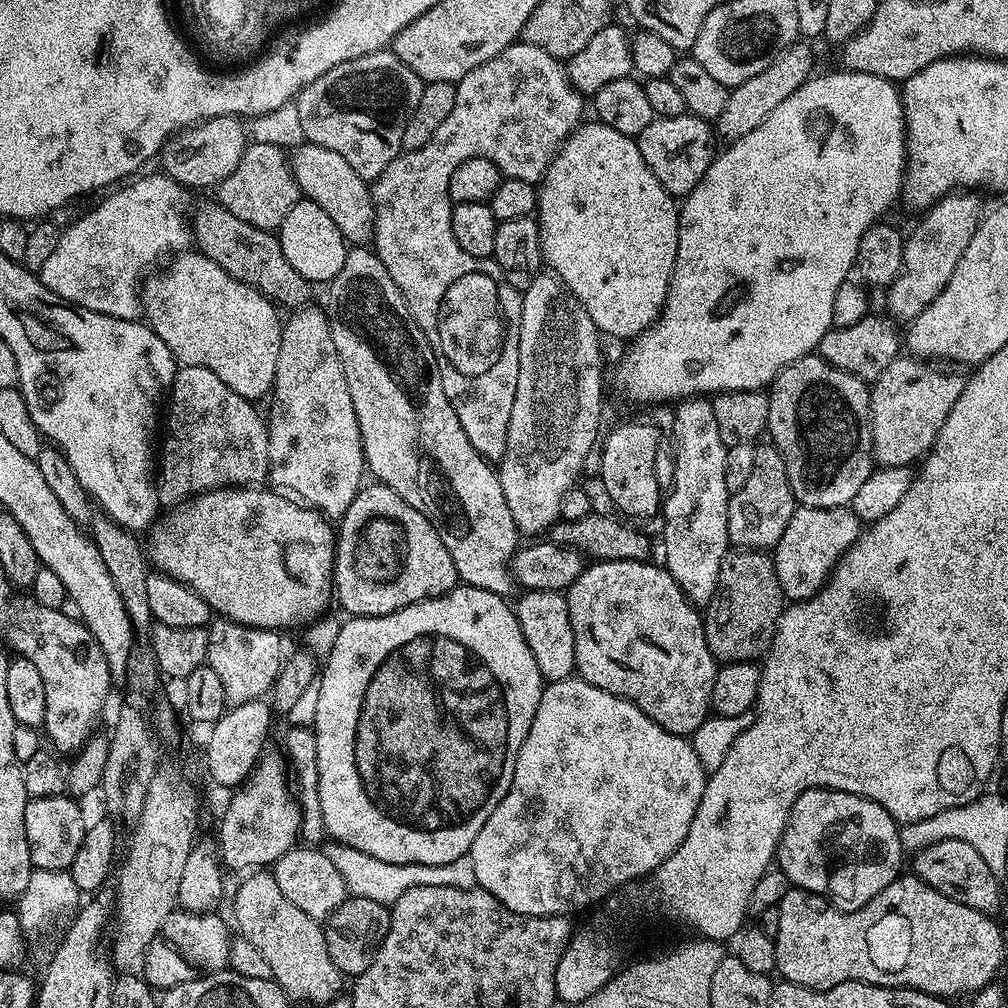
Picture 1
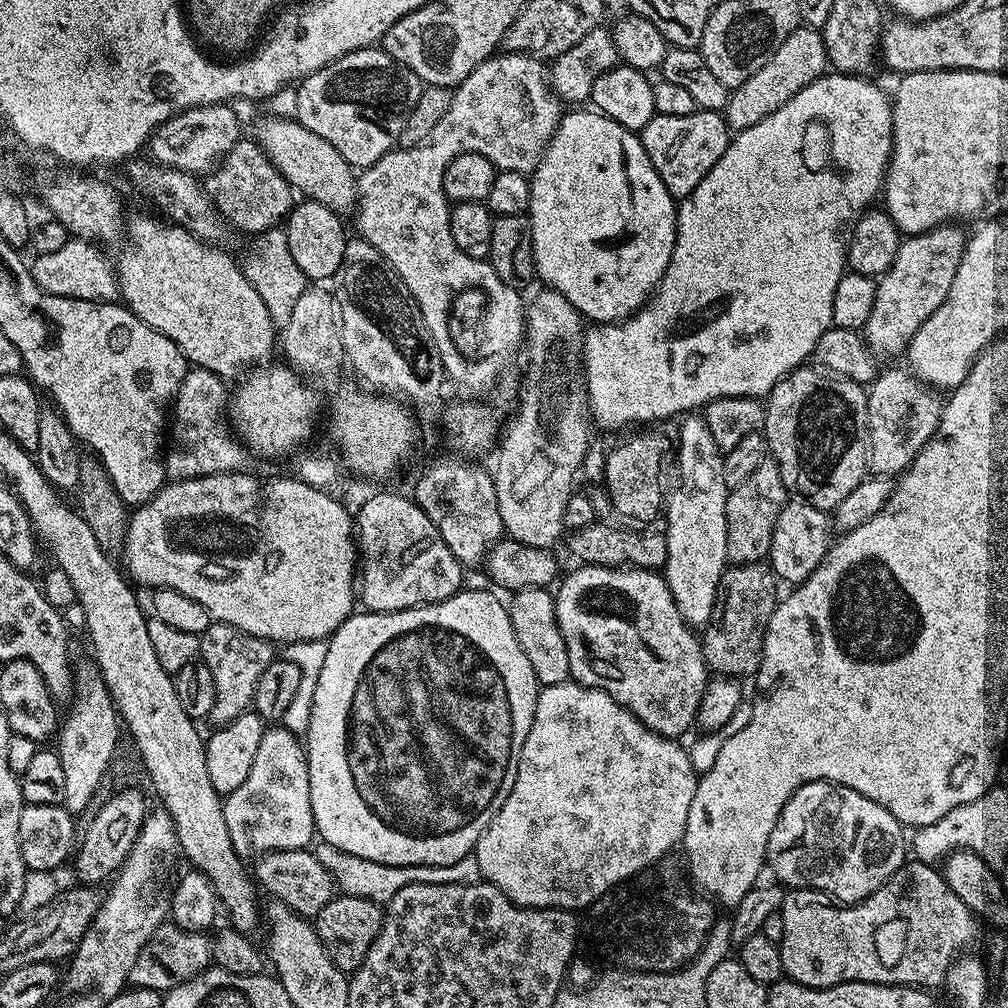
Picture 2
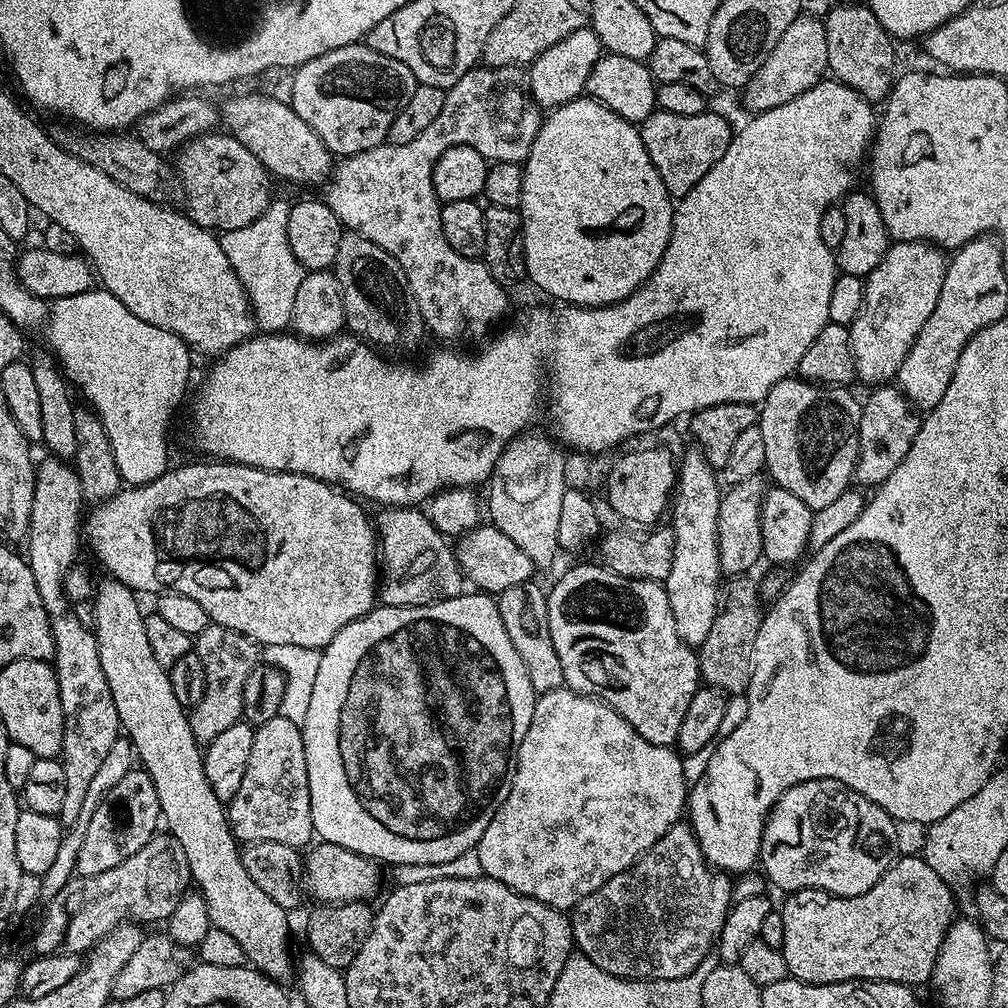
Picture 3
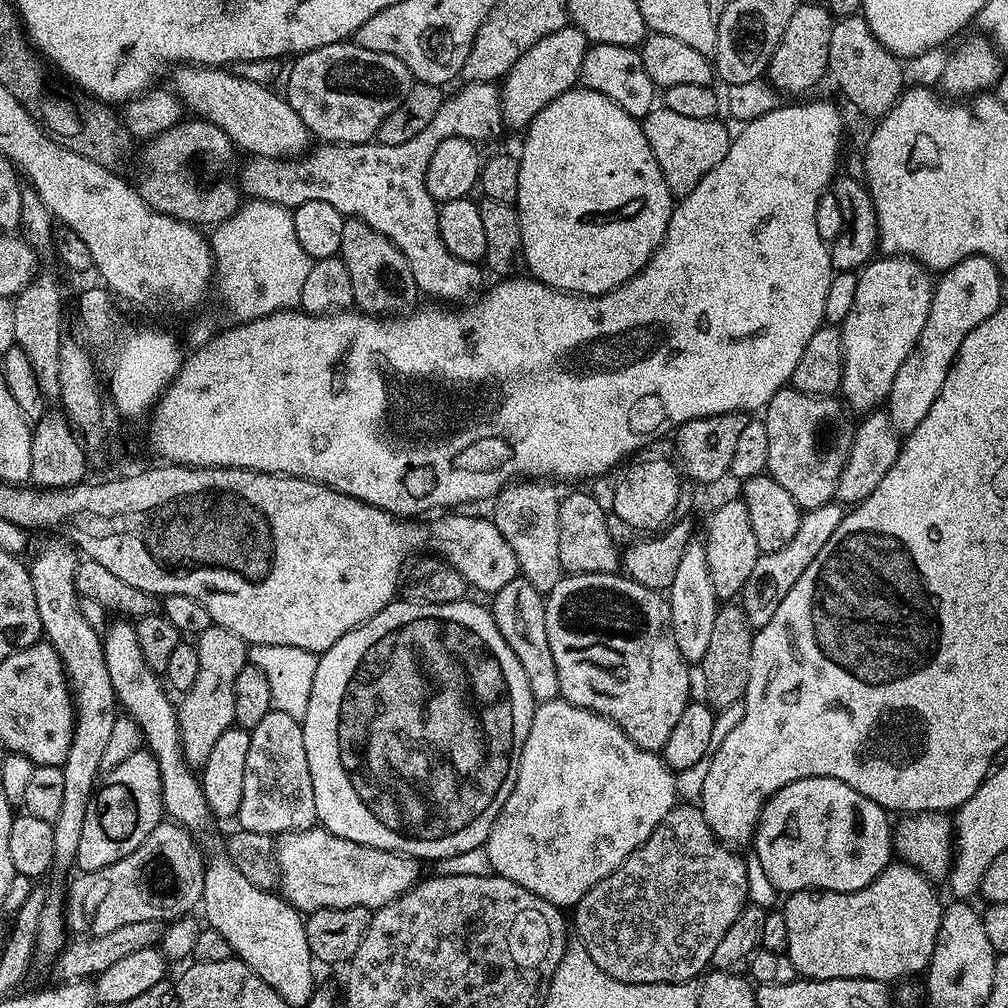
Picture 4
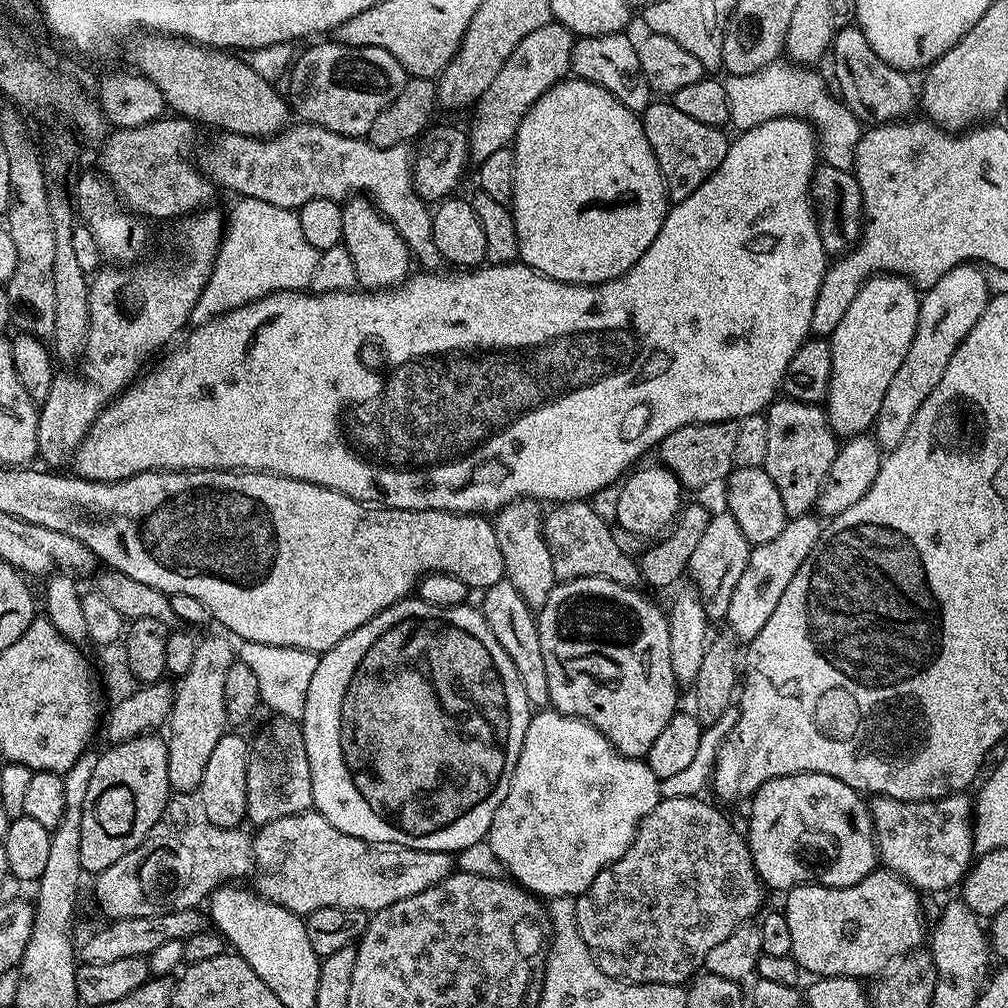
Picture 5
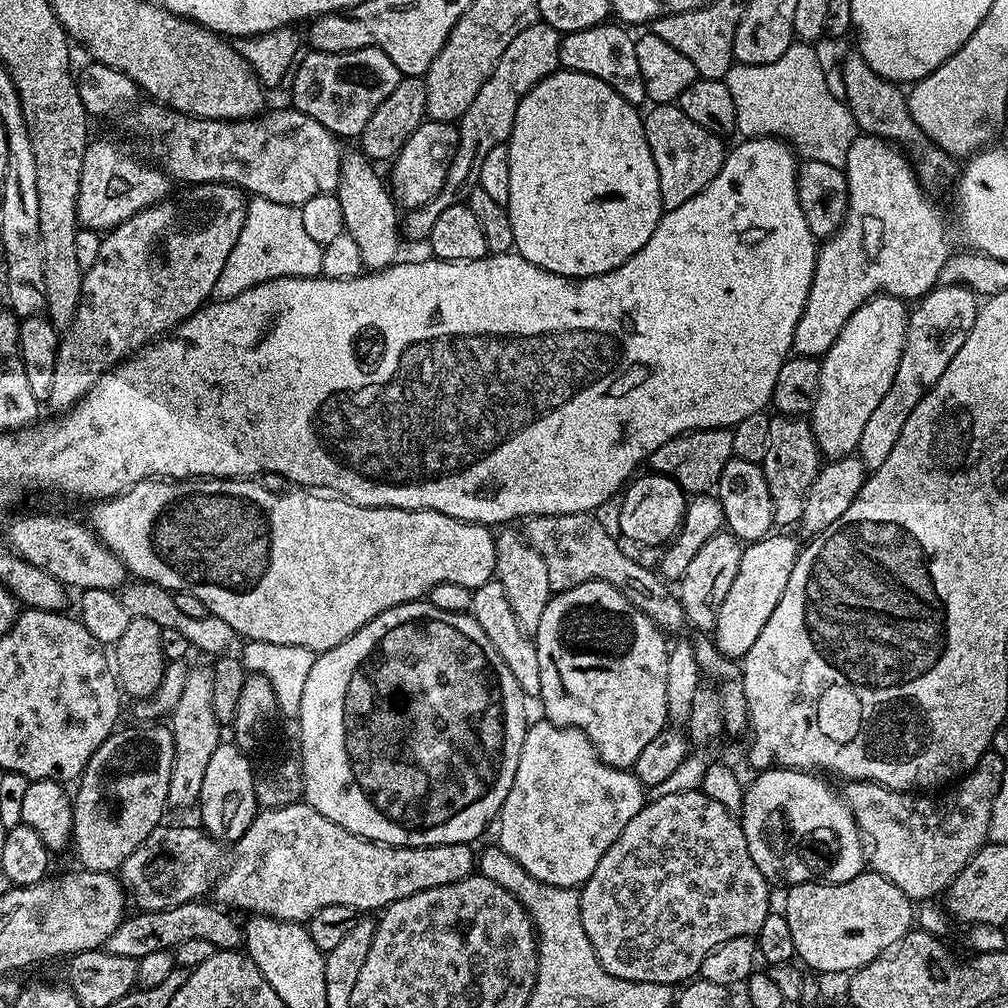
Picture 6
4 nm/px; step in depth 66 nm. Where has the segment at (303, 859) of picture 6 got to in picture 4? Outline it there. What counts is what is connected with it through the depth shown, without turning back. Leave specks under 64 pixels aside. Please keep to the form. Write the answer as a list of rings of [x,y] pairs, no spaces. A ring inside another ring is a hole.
[[[313,826],[310,828],[303,828],[300,832],[285,832],[283,836],[275,841],[274,851],[276,853],[276,871],[278,873],[278,888],[288,903],[296,907],[297,912],[307,914],[310,912],[317,912],[323,908],[367,908],[375,910],[386,906],[390,902],[394,902],[403,892],[409,892],[415,884],[421,879],[422,868],[421,861],[414,856],[403,856],[401,852],[391,852],[390,850],[378,850],[374,846],[362,846],[358,842],[350,842],[350,838],[338,838],[338,834],[328,832],[322,826]]]

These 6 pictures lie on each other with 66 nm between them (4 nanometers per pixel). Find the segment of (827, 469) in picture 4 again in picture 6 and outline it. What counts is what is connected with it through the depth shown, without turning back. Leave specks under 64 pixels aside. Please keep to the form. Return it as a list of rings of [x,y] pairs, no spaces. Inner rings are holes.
[[[773,415],[770,419],[770,443],[766,445],[762,467],[766,486],[770,486],[775,523],[799,525],[806,506],[806,494],[822,467],[822,453],[816,444],[811,423],[798,416]]]

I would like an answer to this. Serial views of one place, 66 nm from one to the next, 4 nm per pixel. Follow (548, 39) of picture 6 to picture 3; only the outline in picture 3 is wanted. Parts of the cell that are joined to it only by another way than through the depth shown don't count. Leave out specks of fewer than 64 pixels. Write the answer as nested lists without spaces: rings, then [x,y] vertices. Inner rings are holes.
[[[591,26],[574,30],[574,34],[566,34],[562,42],[554,42],[550,50],[542,50],[542,54],[538,54],[538,58],[527,65],[527,91],[544,110],[581,99],[585,95],[586,78],[590,78],[590,70],[594,70],[594,62],[598,62],[601,55],[600,39]]]

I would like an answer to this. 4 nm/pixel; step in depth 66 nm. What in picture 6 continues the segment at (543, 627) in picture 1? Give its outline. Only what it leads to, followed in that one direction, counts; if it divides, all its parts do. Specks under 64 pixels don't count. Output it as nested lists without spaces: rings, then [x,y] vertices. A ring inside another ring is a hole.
[[[493,578],[487,580],[482,586],[472,589],[470,614],[478,622],[478,626],[482,626],[486,638],[490,638],[490,643],[494,645],[494,650],[498,650],[502,662],[506,662],[510,674],[514,674],[514,679],[524,691],[525,697],[539,697],[542,690],[542,673],[538,667],[536,642],[529,633],[522,630],[522,626],[518,626],[518,618],[514,618],[514,610],[510,610],[510,598],[506,598],[506,590],[500,580]]]

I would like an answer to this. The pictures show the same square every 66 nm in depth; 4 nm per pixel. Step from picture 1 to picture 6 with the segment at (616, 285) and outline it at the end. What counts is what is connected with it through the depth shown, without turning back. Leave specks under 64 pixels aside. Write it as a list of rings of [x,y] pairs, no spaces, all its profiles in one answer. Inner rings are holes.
[[[557,70],[539,80],[524,95],[522,102],[518,102],[518,114],[514,114],[514,126],[507,146],[510,154],[510,198],[506,207],[510,218],[510,230],[514,230],[515,251],[522,258],[526,258],[526,262],[550,274],[581,280],[591,276],[601,276],[622,266],[622,262],[634,258],[634,254],[638,254],[638,250],[642,250],[642,246],[650,242],[650,234],[654,234],[666,209],[658,186],[658,166],[654,162],[654,154],[650,154],[650,142],[646,138],[644,118],[638,111],[637,105],[626,102],[626,98],[622,98],[618,90],[606,86],[602,78],[594,78],[590,74],[581,72]]]

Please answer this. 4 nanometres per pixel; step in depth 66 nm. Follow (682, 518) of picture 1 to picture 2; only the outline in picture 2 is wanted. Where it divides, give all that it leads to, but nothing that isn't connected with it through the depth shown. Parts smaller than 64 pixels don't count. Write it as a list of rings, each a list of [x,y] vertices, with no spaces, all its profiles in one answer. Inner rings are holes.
[[[688,414],[680,422],[680,449],[676,452],[680,459],[680,485],[666,500],[668,532],[663,533],[663,538],[668,557],[662,575],[670,586],[670,594],[674,594],[678,614],[693,629],[700,630],[712,617],[716,587],[728,560],[726,502],[730,490],[726,478],[722,478],[724,457],[703,415]]]

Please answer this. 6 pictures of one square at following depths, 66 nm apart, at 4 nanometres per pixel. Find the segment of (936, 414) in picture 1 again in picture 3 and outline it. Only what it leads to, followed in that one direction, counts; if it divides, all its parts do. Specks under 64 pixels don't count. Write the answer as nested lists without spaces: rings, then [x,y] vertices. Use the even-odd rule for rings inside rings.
[[[880,386],[860,409],[860,461],[856,464],[855,483],[878,486],[910,450],[920,429],[921,417],[910,407],[904,393],[896,386]]]

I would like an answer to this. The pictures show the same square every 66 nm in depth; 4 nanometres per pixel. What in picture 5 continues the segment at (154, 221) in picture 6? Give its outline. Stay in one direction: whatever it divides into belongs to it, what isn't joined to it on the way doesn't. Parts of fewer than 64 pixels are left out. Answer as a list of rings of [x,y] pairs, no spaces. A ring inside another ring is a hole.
[[[212,207],[175,221],[172,240],[180,253],[169,264],[159,268],[156,264],[137,263],[132,266],[137,268],[129,272],[123,272],[120,266],[104,266],[91,277],[88,340],[78,364],[84,376],[53,375],[50,394],[38,408],[36,450],[49,469],[60,470],[63,464],[73,463],[78,446],[101,409],[133,383],[135,372],[155,354],[156,348],[171,345],[171,340],[185,331],[225,236],[226,216]]]

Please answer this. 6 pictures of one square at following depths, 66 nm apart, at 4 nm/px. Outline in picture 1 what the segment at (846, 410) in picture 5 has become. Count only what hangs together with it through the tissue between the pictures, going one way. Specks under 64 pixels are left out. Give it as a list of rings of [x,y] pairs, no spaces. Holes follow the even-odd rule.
[[[949,194],[943,196],[937,204],[923,213],[924,216],[916,224],[912,233],[907,233],[904,242],[904,269],[894,278],[894,282],[886,289],[888,295],[887,315],[893,321],[911,322],[942,294],[946,282],[950,282],[950,274],[954,274],[954,266],[958,266],[958,258],[962,258],[966,246],[970,246],[970,238],[974,238],[976,228],[980,225],[982,211],[980,200],[976,194]]]

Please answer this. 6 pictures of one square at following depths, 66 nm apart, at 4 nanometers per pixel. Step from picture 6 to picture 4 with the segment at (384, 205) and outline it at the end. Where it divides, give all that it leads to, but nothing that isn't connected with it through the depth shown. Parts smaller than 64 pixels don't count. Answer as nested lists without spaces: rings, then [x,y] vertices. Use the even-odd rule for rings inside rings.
[[[359,218],[345,219],[338,256],[344,260],[349,271],[353,305],[359,311],[370,316],[396,318],[407,313],[417,303],[418,289],[414,274],[410,274],[410,262],[406,262],[402,250],[398,250],[394,242],[378,234],[378,230],[365,221]]]

